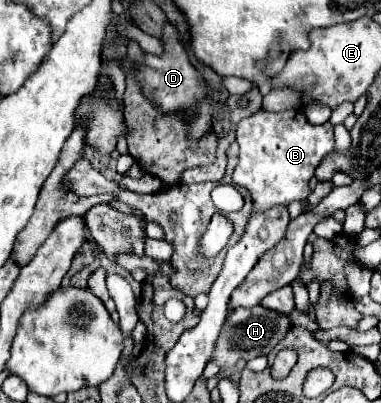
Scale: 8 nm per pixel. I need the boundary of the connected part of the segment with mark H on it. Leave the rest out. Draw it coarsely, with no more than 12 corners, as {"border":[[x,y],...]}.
{"border":[[263,306],[235,308],[215,360],[227,372],[267,356],[291,318]]}

